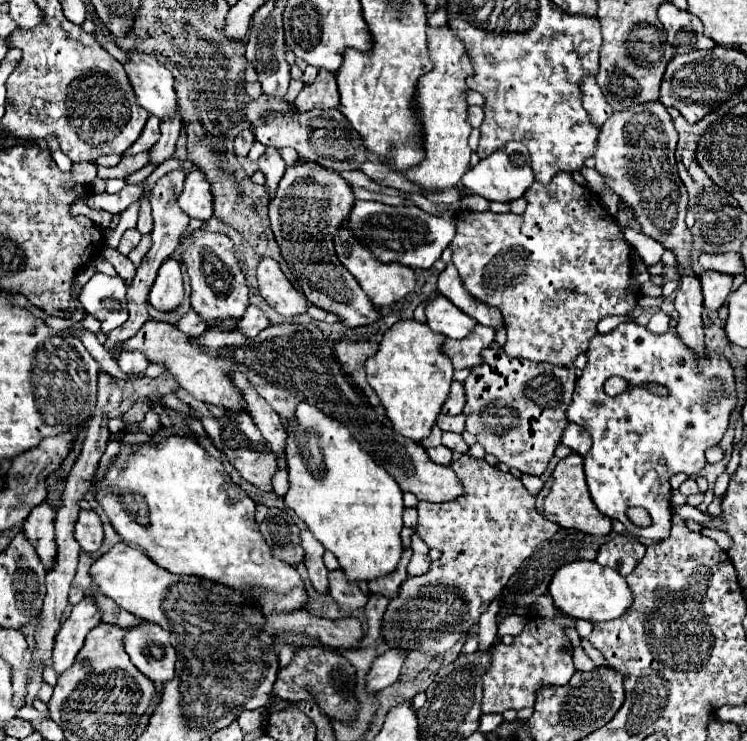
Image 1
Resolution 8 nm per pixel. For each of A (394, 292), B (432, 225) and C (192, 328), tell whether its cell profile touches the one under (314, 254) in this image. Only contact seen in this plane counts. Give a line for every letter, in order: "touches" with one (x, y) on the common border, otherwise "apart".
A: touches (349, 271)
B: touches (349, 213)
C: apart

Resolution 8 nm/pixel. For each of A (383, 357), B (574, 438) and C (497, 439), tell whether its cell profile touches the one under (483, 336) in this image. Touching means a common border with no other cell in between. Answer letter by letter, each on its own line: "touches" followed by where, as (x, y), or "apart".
A: touches (447, 355)
B: apart
C: touches (480, 357)

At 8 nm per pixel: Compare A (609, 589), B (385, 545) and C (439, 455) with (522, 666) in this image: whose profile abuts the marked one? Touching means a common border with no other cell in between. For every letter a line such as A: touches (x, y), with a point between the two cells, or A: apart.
A: touches (566, 614)
B: apart
C: apart

